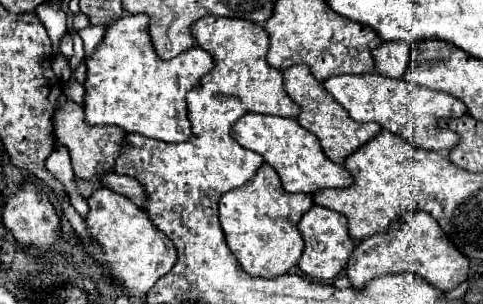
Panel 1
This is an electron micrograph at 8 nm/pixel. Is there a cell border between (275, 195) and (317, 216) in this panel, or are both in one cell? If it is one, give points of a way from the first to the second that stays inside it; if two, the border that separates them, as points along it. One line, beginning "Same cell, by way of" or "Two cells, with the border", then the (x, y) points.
Two cells, with the border (298, 266), (304, 252), (304, 238), (301, 230), (299, 230), (298, 223), (304, 216), (304, 213), (309, 211), (315, 204)

